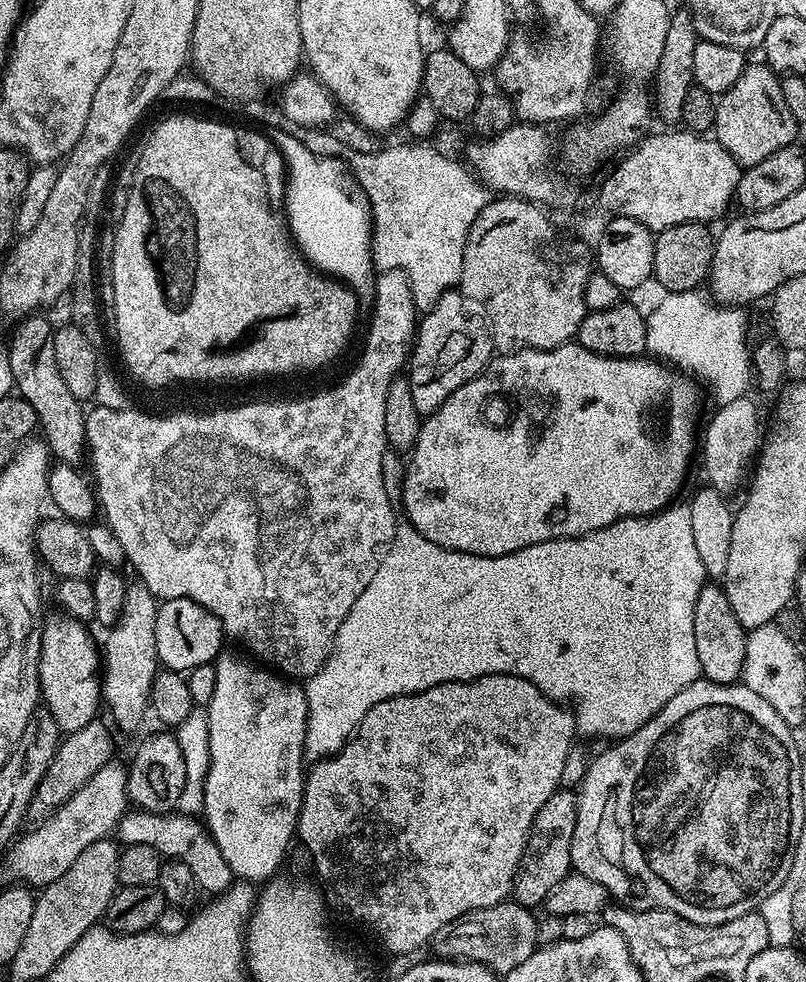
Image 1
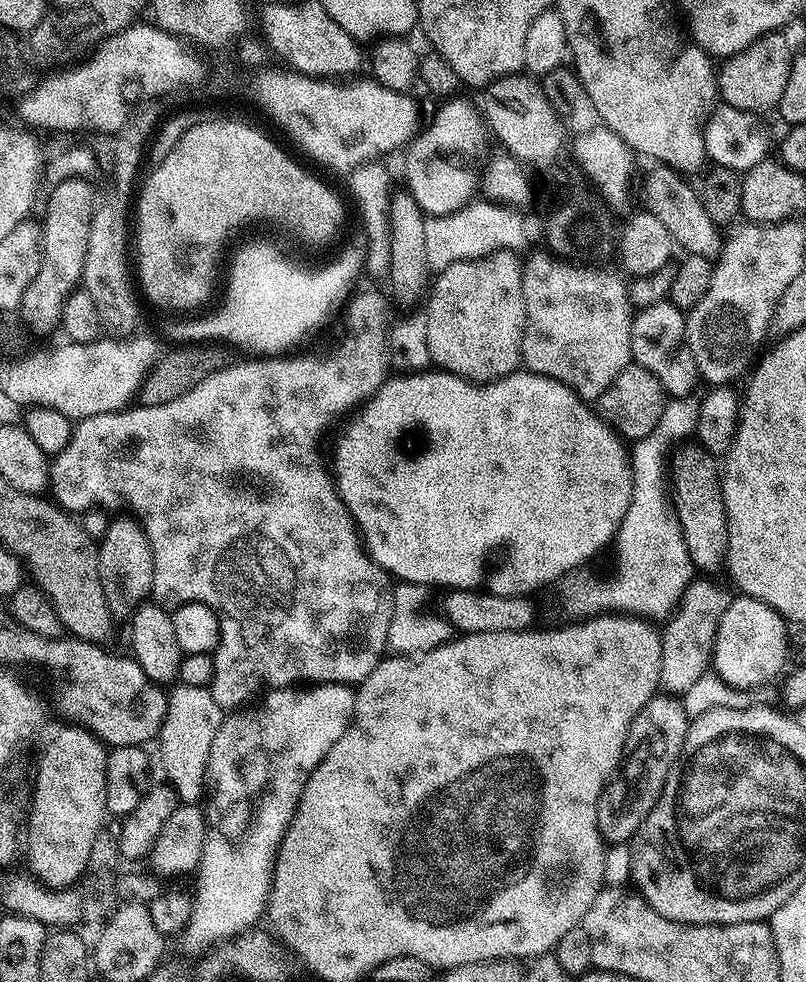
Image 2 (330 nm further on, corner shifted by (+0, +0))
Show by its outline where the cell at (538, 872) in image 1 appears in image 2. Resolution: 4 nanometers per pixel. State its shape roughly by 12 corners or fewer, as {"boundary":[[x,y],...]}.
{"boundary":[[652,696],[634,718],[619,771],[600,795],[598,830],[628,844],[681,759],[690,718]]}

